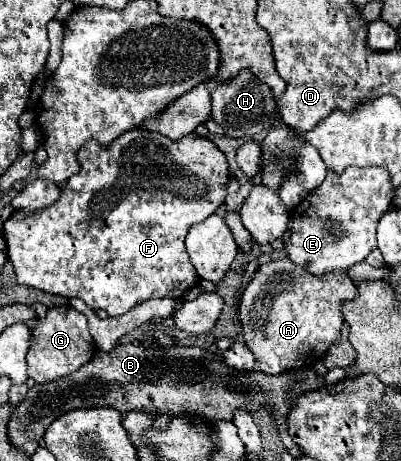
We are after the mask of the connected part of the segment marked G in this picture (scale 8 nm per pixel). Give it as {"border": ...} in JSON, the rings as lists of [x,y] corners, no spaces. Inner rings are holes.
{"border":[[[71,305],[51,307],[47,309],[45,317],[37,319],[37,325],[33,329],[33,341],[27,351],[29,377],[33,377],[35,383],[47,383],[47,381],[59,379],[63,375],[77,371],[87,361],[91,361],[95,351],[97,351],[97,345],[89,333],[87,317],[75,311]]]}

